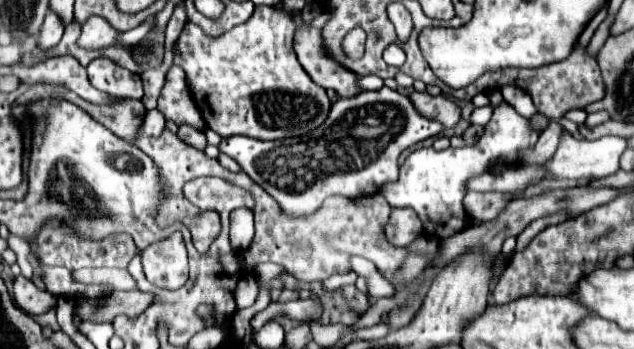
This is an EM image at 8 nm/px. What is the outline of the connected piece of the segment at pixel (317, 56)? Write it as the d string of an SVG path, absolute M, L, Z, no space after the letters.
M301 27L295 33L295 53L307 75L323 89L335 89L341 97L359 93L355 87L357 75L341 67L337 61L325 55L321 47L321 31L313 27Z

